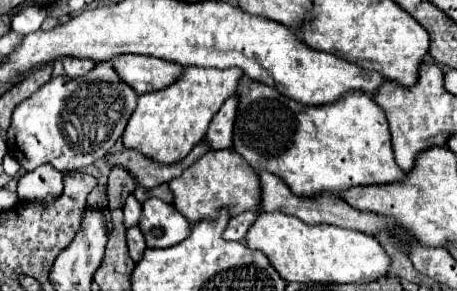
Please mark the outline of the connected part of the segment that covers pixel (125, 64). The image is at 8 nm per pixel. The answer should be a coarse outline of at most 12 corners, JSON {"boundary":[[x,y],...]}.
{"boundary":[[119,55],[119,77],[139,95],[169,87],[183,65],[145,55]]}

